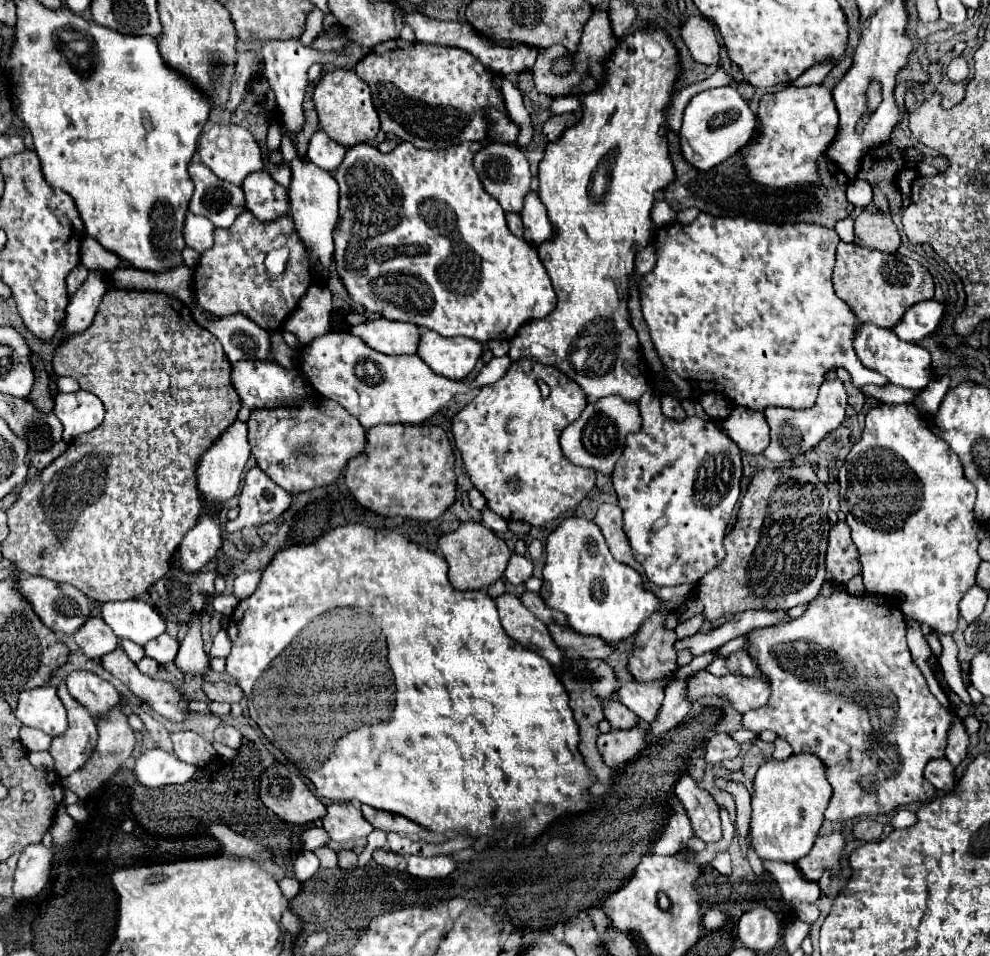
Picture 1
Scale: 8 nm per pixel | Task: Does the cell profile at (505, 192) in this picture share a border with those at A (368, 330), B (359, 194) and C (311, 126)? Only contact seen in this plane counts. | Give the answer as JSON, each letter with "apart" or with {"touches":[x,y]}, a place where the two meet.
{"A":"apart","B":{"touches":[481,181]},"C":"apart"}

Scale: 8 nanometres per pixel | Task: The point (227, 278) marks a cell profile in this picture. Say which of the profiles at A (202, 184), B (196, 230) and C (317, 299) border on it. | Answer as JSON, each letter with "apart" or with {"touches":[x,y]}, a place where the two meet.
{"A":{"touches":[232,223]},"B":{"touches":[213,241]},"C":{"touches":[296,305]}}

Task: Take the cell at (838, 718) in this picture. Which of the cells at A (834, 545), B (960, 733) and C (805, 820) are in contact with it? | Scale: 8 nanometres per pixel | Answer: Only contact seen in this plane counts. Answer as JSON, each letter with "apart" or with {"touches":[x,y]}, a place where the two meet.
{"A":{"touches":[836,579]},"B":{"touches":[946,735]},"C":{"touches":[826,776]}}

